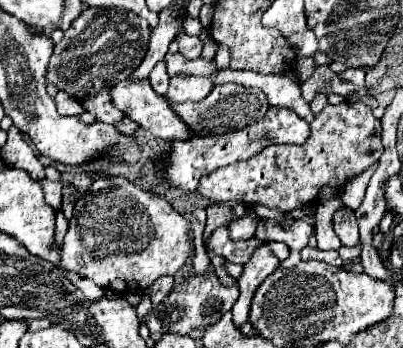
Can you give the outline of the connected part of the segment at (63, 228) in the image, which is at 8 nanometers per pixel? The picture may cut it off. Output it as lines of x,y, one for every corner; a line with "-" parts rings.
59,211
59,213
57,213
57,225
55,225
55,241
53,241
51,249
55,249
57,245
61,245
61,241
63,241
63,237
65,237
65,233
67,233
67,219
65,219
65,217
63,217
63,213

